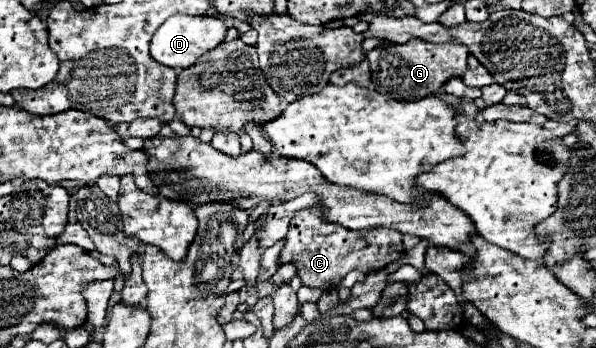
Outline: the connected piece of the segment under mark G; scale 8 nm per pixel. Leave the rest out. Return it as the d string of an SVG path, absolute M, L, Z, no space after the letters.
M409 39L403 45L385 45L367 53L367 61L371 67L373 89L389 99L415 101L439 91L449 79L463 77L467 71L469 51L465 45L457 43L427 43L421 39Z

